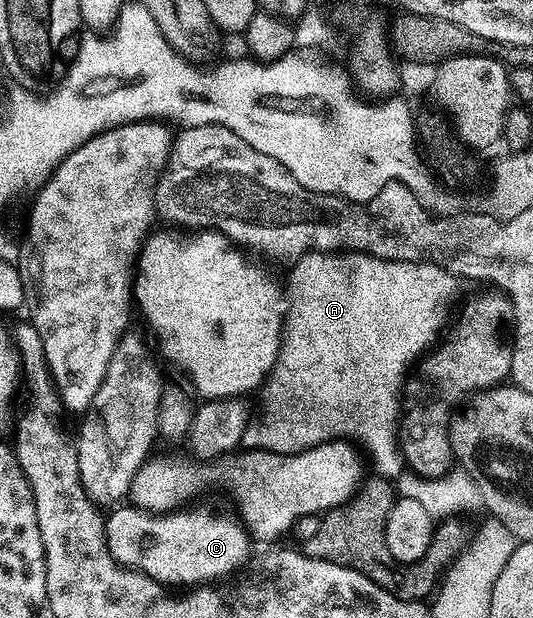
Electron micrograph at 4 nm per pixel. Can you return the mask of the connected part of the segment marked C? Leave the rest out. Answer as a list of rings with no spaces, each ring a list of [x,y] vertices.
[[[135,505],[124,506],[107,512],[104,536],[112,556],[125,567],[141,571],[165,585],[204,585],[231,576],[245,562],[250,536],[239,518],[215,515],[197,505],[169,513],[144,511]]]

